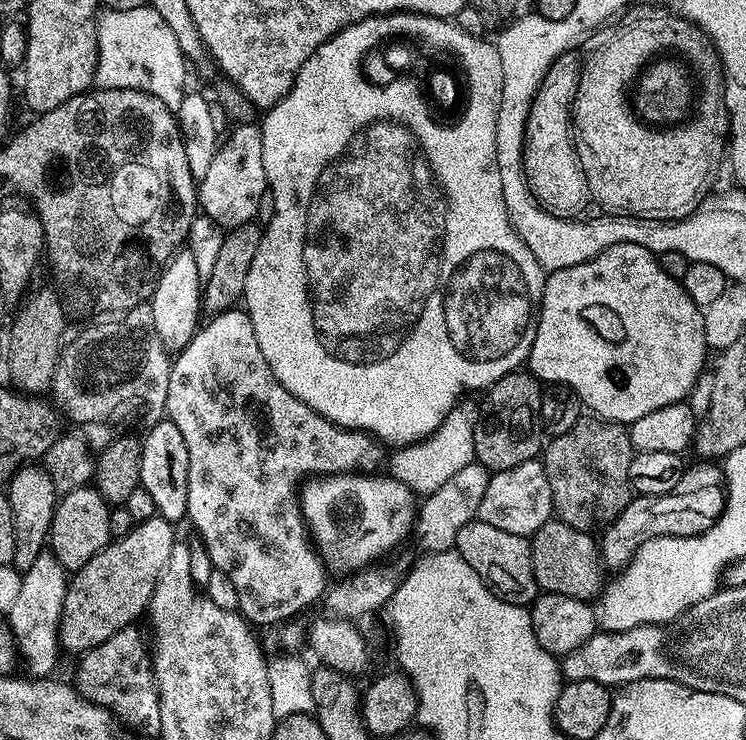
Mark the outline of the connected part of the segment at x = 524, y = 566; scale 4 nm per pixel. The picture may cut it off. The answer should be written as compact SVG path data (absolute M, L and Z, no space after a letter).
M472 519L458 531L454 548L458 555L470 562L474 574L478 574L478 578L482 578L485 586L498 598L521 606L531 605L536 599L538 589L529 537L509 534L506 530Z

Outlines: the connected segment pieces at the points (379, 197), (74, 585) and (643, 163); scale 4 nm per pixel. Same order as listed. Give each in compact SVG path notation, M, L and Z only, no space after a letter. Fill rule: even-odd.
M393 12L386 16L371 16L370 18L350 25L337 34L331 36L324 45L317 50L316 55L311 56L302 66L302 70L296 76L292 88L273 106L263 113L264 124L259 125L262 136L262 159L268 179L268 187L272 188L275 199L274 216L264 228L264 237L258 246L258 254L254 254L254 260L250 262L250 268L244 279L243 307L246 309L250 322L254 326L254 334L258 338L258 346L262 346L262 354L278 382L298 398L314 409L322 418L334 422L339 428L346 428L377 436L385 440L391 446L411 445L417 441L425 440L433 432L440 428L443 419L449 418L449 412L457 401L465 394L472 394L475 388L487 390L498 378L502 378L507 372L517 371L527 361L534 334L536 323L540 321L540 299L544 293L546 279L545 269L540 267L539 262L530 254L526 242L518 238L510 218L506 214L506 198L502 198L502 174L498 174L498 158L496 157L496 115L500 104L450 104L442 106L432 90L426 84L426 66L432 58L432 26L440 21L439 16L418 16L415 12Z
M151 516L148 520L141 520L130 530L130 534L113 539L82 570L71 573L64 599L64 612L60 615L59 639L60 647L66 653L89 652L94 646L106 642L110 634L118 634L118 630L135 625L136 619L145 615L148 602L152 597L154 586L161 579L164 563L177 547L176 536L172 533L173 521L164 520L160 516Z
M648 20L648 24L632 28L628 36L620 36L612 48L604 48L604 52L593 51L589 56L580 69L580 81L572 107L572 132L580 132L578 156L584 156L584 168L588 168L592 192L596 192L604 204L616 204L616 208L624 208L624 212L636 212L638 216L680 216L680 212L688 212L688 208L696 204L692 196L700 196L700 192L704 192L704 180L708 171L711 171L711 164L716 162L716 156L720 154L720 136L724 133L723 109L719 109L724 95L720 92L720 66L716 64L716 52L712 52L712 44L708 44L708 40L704 40L696 28L688 28L688 24L680 24L678 20ZM668 49L680 49L692 69L716 72L716 76L708 90L711 102L700 108L696 128L692 120L684 120L684 124L676 124L676 128L664 128L664 132L656 132L656 128L644 128L644 124L632 116L632 92L628 92L628 84L636 84L636 71L642 67L644 60L657 51Z

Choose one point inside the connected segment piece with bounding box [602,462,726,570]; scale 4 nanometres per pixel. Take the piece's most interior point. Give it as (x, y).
(698, 502)

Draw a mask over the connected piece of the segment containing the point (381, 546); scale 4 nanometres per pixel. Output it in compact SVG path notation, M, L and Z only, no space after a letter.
M320 474L312 480L304 489L299 489L298 492L298 507L302 517L303 527L306 529L307 535L310 537L311 543L314 545L315 551L318 553L320 560L325 569L331 570L333 568L336 572L342 572L340 574L353 574L359 571L361 568L367 568L373 562L379 561L384 555L383 552L388 552L404 535L411 533L414 527L414 521L417 516L418 504L414 499L414 493L407 488L400 480L394 480L388 474L382 474L382 476L356 476L360 474Z

